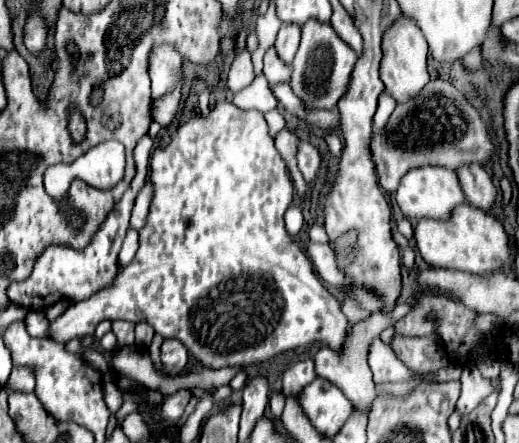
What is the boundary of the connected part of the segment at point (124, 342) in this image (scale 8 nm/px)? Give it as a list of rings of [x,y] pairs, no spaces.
[[[124,320],[112,322],[112,332],[118,338],[118,346],[132,346],[134,344],[134,324]]]

